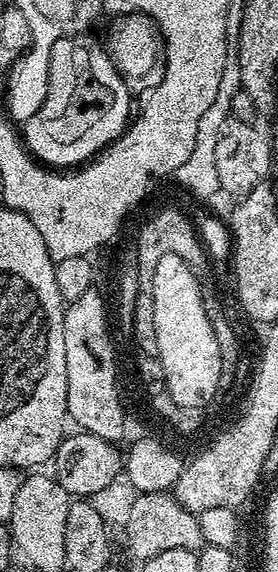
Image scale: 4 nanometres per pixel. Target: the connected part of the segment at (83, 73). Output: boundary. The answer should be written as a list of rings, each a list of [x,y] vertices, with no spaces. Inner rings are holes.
[[[88,33],[63,37],[53,44],[50,52],[48,92],[41,108],[22,127],[24,145],[40,163],[53,168],[71,168],[98,155],[126,131],[131,113],[131,91],[119,72],[108,49]]]

